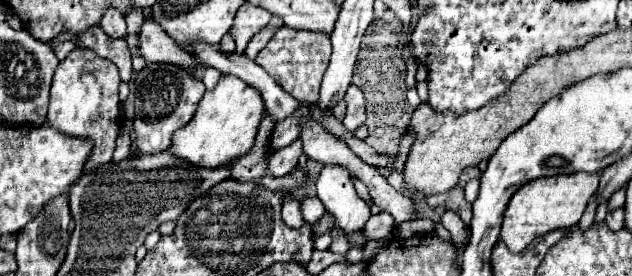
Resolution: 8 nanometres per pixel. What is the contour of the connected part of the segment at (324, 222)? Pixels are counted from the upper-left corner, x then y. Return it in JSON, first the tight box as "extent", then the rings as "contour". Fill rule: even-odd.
{"extent":[310,212,344,238],"contour":[[[324,212],[322,218],[320,218],[316,224],[310,224],[310,226],[312,226],[314,238],[318,238],[318,236],[322,236],[322,234],[330,234],[332,238],[342,238],[342,236],[344,236],[344,230],[334,226],[334,216],[332,216],[330,212]]]}

